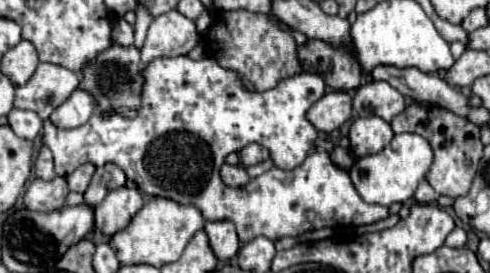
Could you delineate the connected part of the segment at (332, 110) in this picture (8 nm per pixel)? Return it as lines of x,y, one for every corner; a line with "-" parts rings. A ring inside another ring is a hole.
330,91
322,99
318,99
306,113
306,119
318,131
334,131
346,119
354,115
352,111
352,97
344,91

